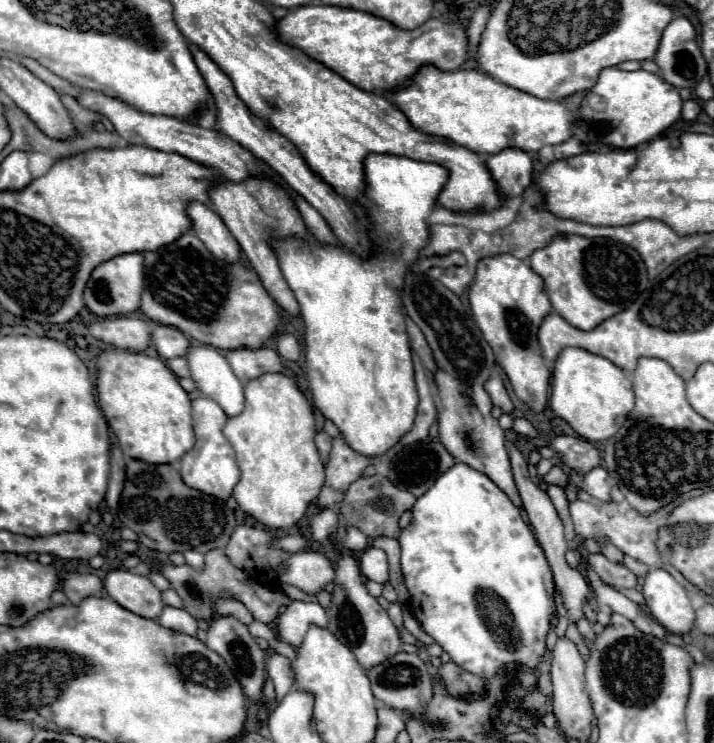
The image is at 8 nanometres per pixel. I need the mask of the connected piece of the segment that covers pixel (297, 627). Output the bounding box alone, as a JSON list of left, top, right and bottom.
[278,602,326,646]

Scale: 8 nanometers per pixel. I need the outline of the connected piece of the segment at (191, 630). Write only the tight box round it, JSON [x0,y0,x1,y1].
[158,606,198,636]

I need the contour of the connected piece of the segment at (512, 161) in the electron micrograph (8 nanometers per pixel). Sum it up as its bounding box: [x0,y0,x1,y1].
[486,150,532,202]

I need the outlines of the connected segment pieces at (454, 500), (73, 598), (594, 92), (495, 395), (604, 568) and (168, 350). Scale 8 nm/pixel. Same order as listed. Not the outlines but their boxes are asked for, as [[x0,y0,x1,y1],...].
[[400,462,554,680],[62,574,102,604],[578,66,682,152],[484,376,514,414],[588,554,636,590],[152,324,190,360]]

